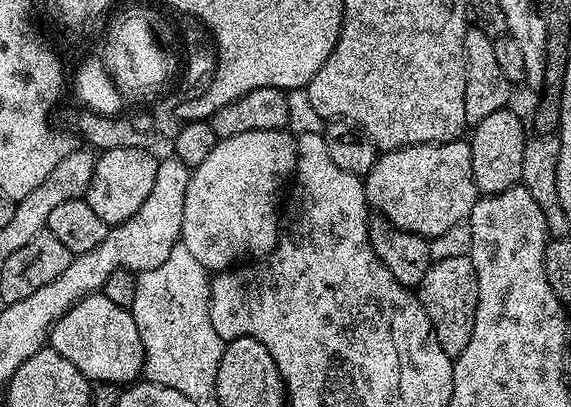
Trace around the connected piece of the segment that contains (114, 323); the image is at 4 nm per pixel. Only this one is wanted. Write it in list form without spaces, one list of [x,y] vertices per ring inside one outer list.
[[[103,292],[91,293],[52,324],[50,348],[58,351],[62,359],[70,359],[92,383],[124,387],[135,382],[144,371],[144,348],[131,312],[118,307],[118,303],[110,303]]]

